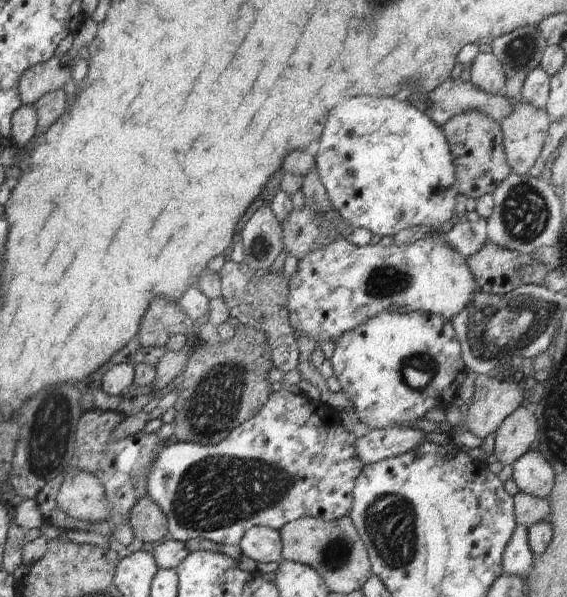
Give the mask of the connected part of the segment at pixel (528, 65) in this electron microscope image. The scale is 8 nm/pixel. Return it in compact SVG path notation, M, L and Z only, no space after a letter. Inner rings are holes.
M527 26L494 39L491 45L492 53L504 67L506 82L502 94L516 108L522 101L525 78L540 67L548 43L537 26Z

